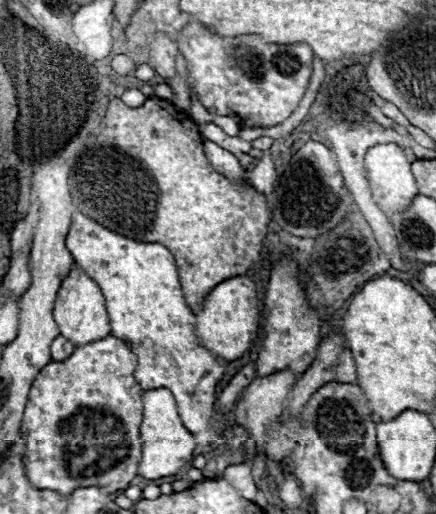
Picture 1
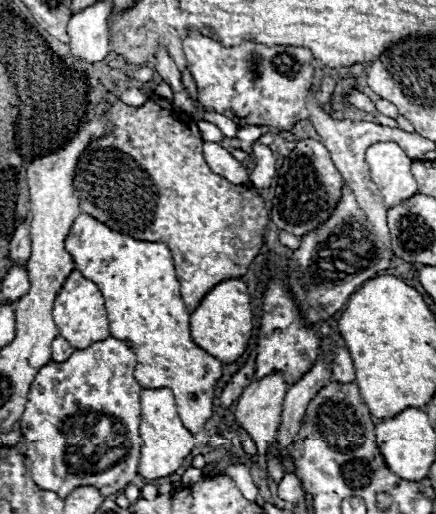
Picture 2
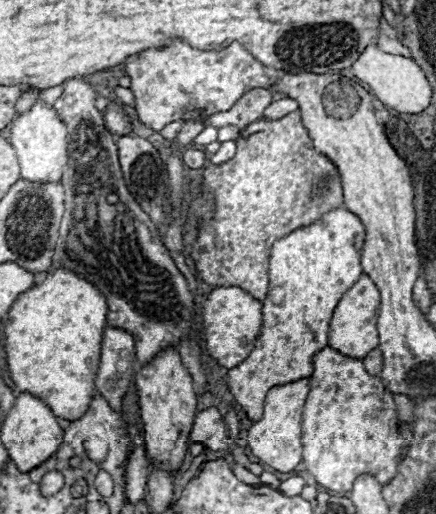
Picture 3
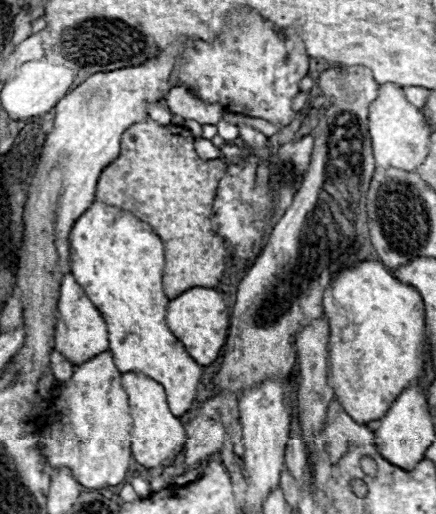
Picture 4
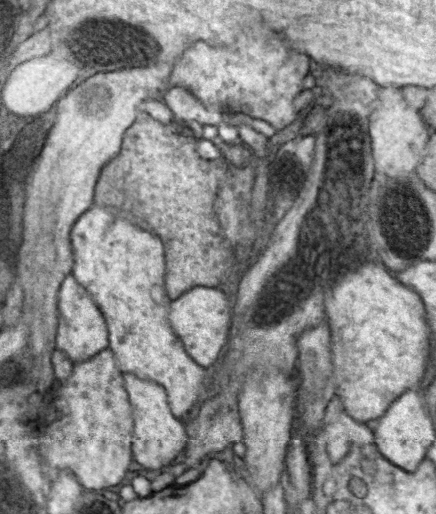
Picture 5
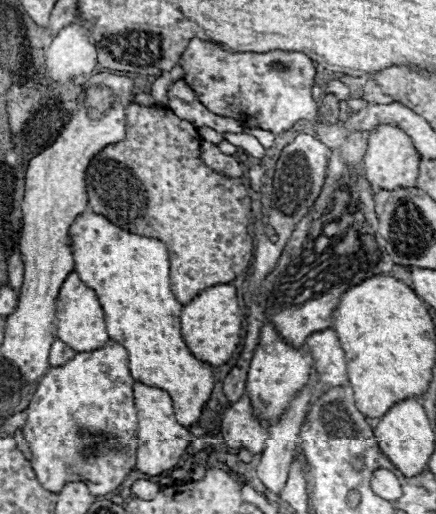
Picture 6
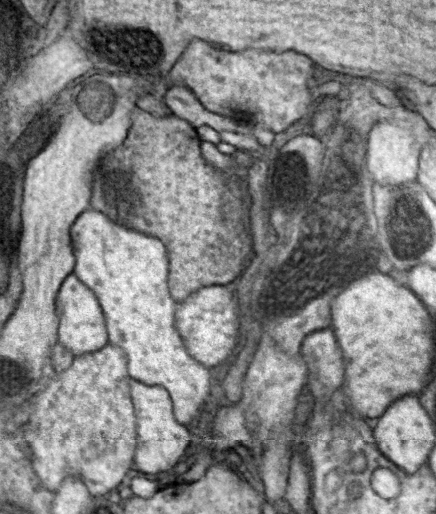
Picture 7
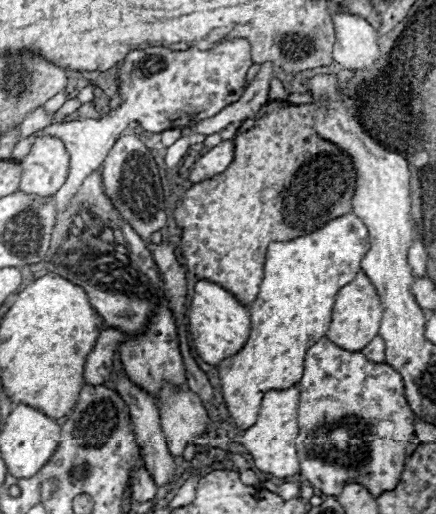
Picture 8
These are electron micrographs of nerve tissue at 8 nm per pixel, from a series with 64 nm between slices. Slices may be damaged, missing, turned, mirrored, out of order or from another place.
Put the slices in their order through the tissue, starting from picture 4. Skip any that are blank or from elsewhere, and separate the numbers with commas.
4, 5, 3, 7, 6, 8, 2, 1

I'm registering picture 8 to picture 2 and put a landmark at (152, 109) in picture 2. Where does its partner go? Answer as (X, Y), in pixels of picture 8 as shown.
(283, 109)

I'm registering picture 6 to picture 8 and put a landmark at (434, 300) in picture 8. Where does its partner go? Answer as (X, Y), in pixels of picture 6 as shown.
(1, 300)

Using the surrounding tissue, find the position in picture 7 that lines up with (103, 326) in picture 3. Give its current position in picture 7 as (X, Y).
(332, 326)

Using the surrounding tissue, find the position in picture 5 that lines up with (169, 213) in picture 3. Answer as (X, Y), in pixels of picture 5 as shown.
(266, 213)

